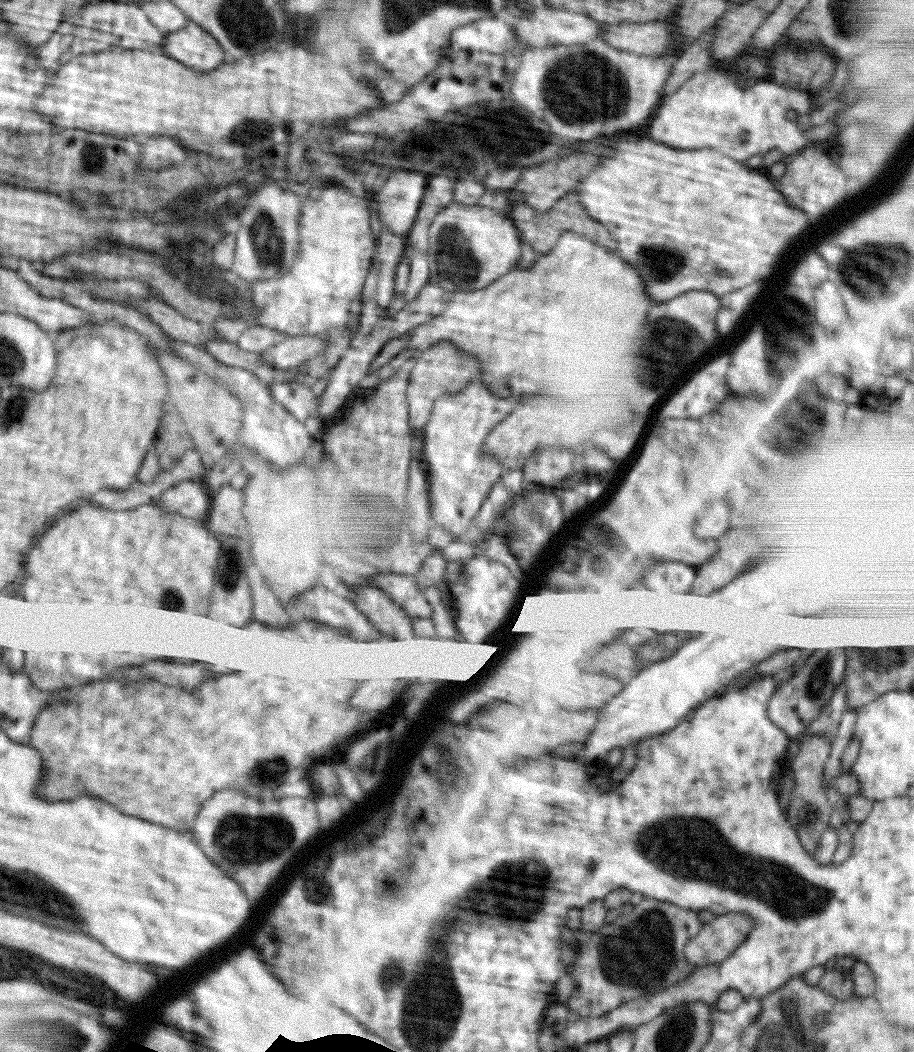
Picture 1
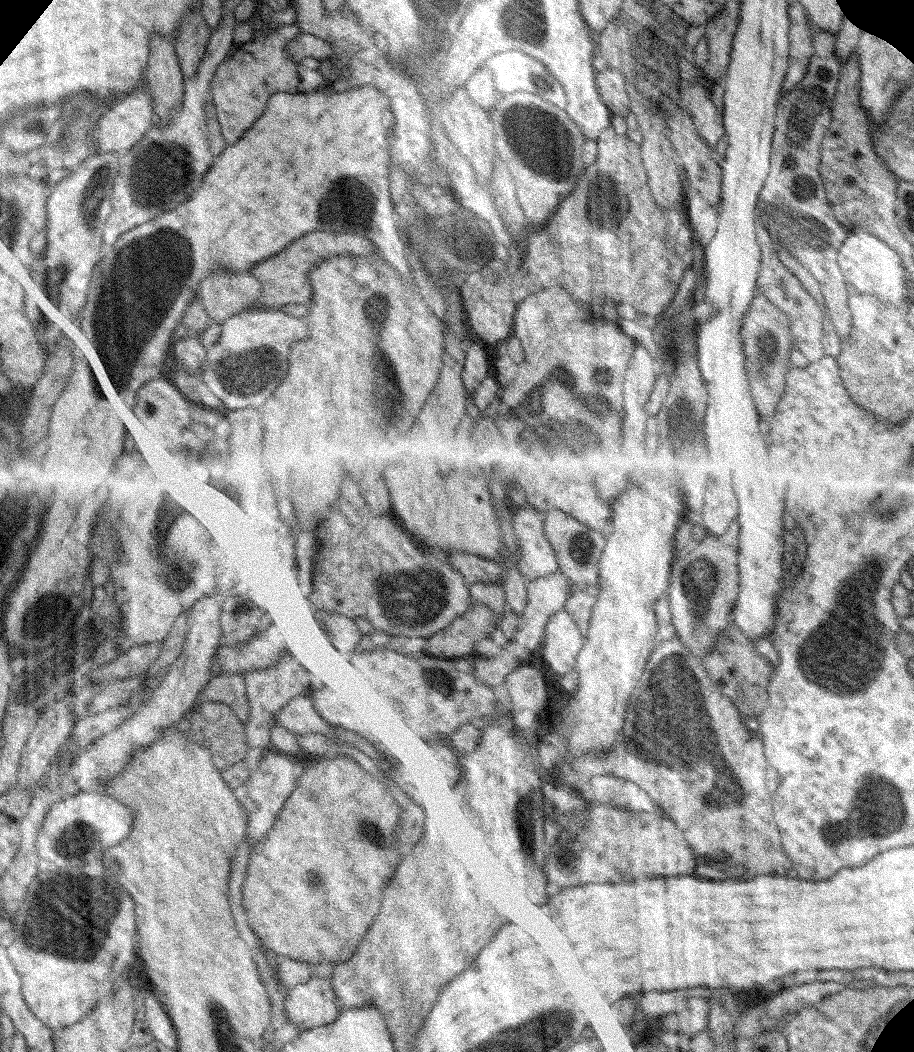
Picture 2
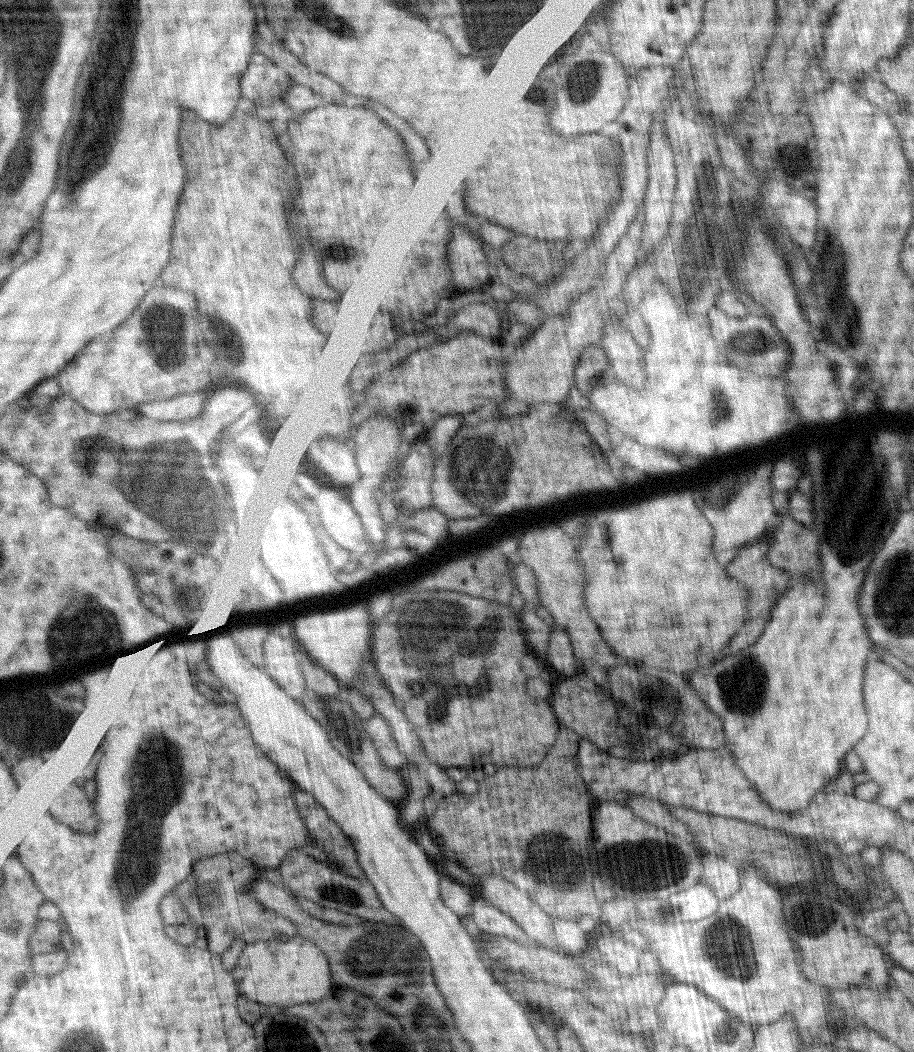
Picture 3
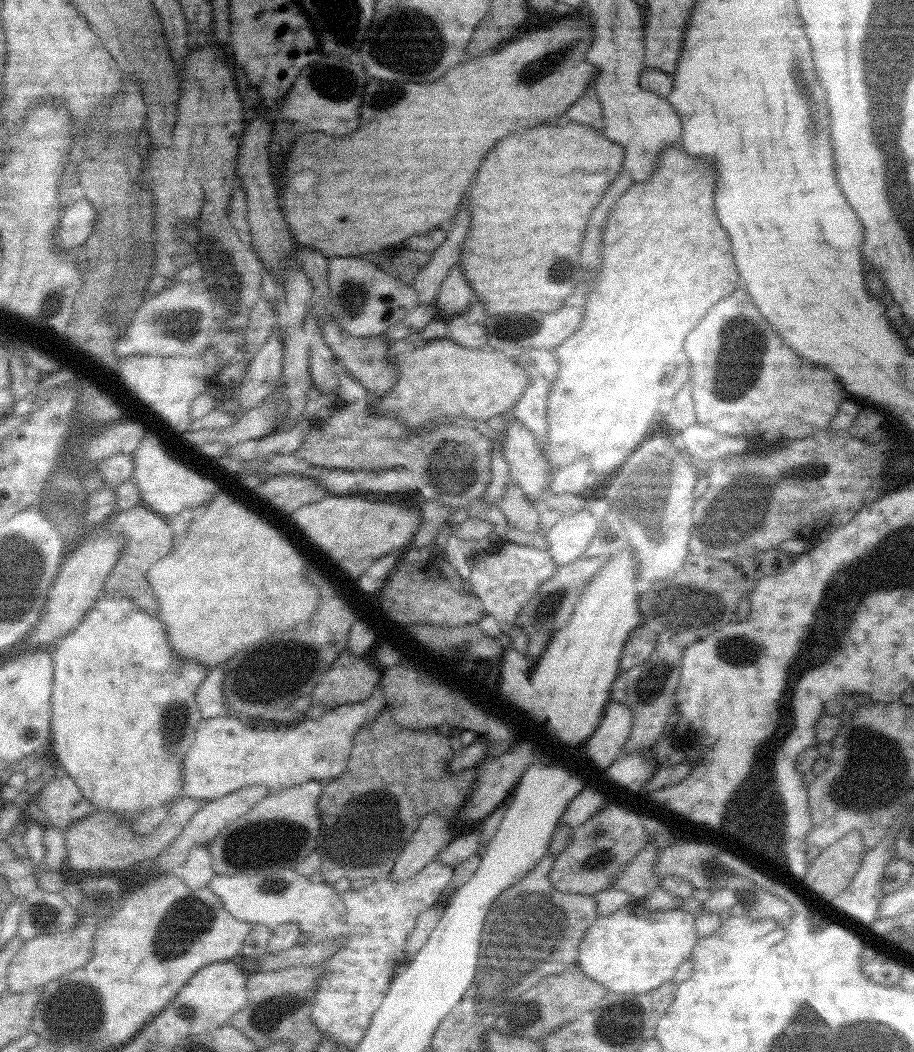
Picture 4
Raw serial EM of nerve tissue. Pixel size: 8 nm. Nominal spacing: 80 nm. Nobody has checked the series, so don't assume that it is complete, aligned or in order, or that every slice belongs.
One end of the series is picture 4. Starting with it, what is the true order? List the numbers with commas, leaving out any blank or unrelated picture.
4, 1, 3, 2

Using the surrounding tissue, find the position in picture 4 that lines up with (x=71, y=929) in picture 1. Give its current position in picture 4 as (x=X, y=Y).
(x=844, y=177)

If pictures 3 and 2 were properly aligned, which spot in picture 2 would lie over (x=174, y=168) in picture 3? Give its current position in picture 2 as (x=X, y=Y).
(x=443, y=990)

